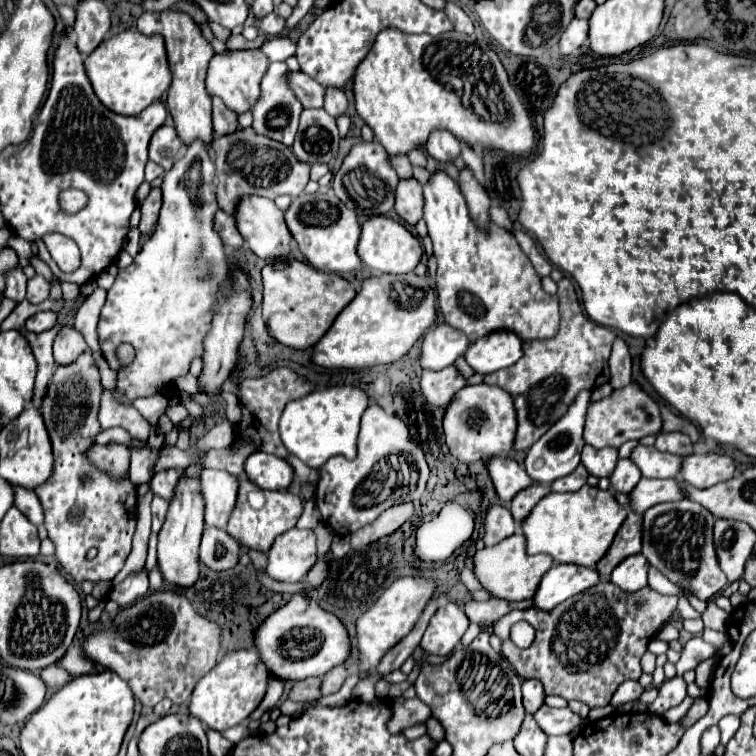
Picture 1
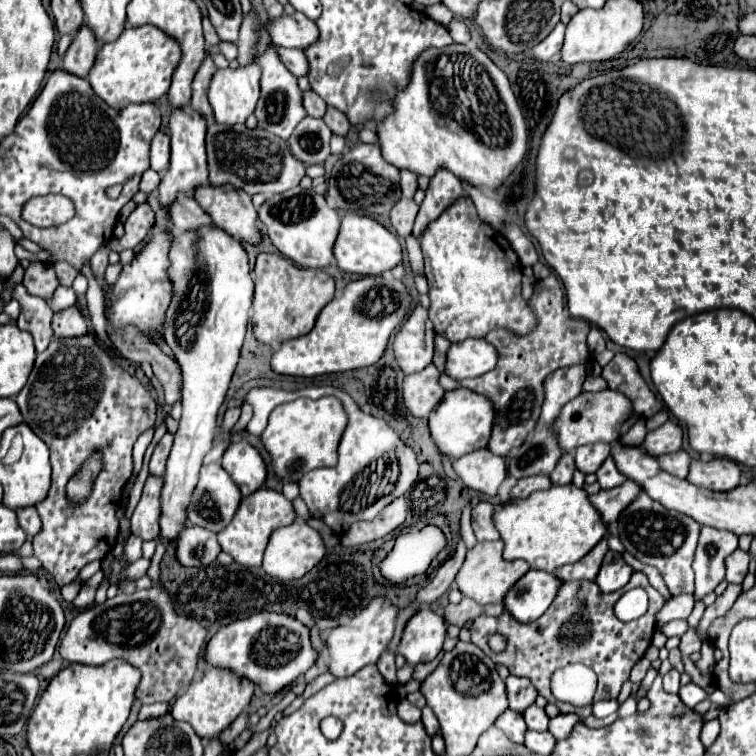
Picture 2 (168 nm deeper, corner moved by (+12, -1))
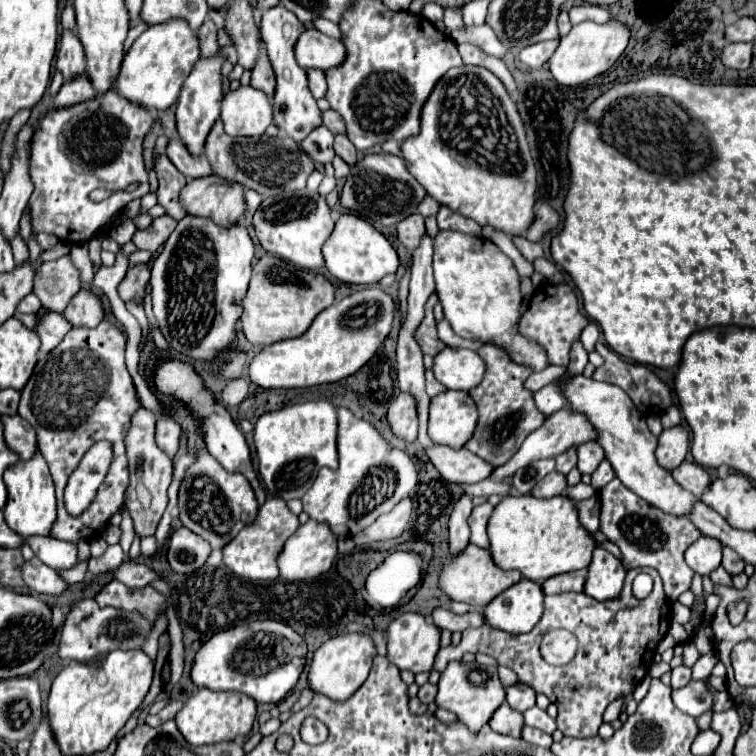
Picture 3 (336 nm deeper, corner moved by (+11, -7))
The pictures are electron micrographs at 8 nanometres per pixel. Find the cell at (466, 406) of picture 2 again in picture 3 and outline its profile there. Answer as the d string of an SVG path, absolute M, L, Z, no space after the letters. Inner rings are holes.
M445 390L431 398L429 438L433 444L461 450L471 440L477 420L477 404L471 400L469 392Z

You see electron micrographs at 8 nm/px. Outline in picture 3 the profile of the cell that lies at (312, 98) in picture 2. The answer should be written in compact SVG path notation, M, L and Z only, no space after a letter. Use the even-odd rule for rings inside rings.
M325 110L325 112L321 112L321 118L323 118L323 124L325 124L333 134L345 132L345 122L341 120L341 116L339 116L335 110Z

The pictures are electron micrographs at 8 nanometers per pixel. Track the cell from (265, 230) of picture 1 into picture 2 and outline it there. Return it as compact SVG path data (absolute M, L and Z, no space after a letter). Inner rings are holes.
M204 184L196 188L194 200L212 218L214 226L220 226L240 242L260 242L262 234L256 230L258 214L252 206L252 198L244 190L236 190L234 186Z

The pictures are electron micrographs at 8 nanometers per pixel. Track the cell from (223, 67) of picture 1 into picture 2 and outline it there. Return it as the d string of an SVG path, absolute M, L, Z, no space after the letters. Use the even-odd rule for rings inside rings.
M240 66L238 70L218 70L210 82L208 98L218 124L244 124L256 110L260 98L260 66Z

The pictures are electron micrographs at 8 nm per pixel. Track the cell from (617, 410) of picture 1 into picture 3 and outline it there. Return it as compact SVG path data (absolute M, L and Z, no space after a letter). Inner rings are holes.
M563 408L561 412L555 412L553 416L547 416L543 426L537 428L535 432L531 432L525 442L521 444L519 452L503 466L495 468L493 470L493 478L505 478L505 476L513 476L517 472L517 468L525 466L525 464L531 464L533 460L541 460L541 458L555 458L559 456L561 452L569 450L571 446L577 448L579 444L585 444L585 442L593 442L597 440L597 428L589 422L589 418L581 412L575 412L571 408Z

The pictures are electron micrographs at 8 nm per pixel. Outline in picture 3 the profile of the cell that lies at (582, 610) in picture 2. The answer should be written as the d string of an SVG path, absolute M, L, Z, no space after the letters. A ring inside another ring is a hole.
M633 568L627 572L625 590L617 600L599 602L585 592L563 592L545 596L545 616L541 618L541 624L533 628L533 632L511 636L487 624L481 628L469 628L463 632L463 638L457 646L447 646L437 652L433 670L443 672L451 660L461 658L465 652L485 652L493 656L499 666L511 668L519 676L519 682L529 684L535 692L545 694L553 704L557 704L557 728L565 736L589 738L597 734L603 722L605 708L617 696L629 696L645 678L653 662L657 644L669 630L669 618L671 604L663 592L659 572L653 568ZM641 572L649 574L655 584L653 592L643 600L635 598L631 592L633 578ZM553 628L573 630L579 642L575 658L565 666L551 666L539 654L539 640L543 632Z

